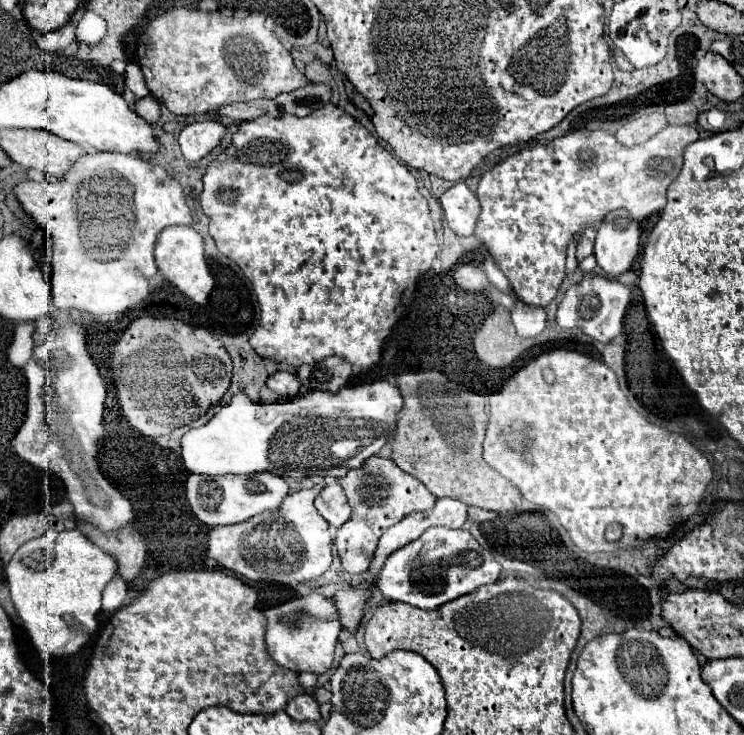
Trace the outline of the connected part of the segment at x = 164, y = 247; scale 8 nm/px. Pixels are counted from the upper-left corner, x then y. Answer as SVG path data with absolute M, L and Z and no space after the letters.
M170 226L166 230L162 230L162 234L158 236L156 242L156 264L160 274L172 282L182 294L186 294L192 302L206 306L208 298L212 294L214 288L214 280L212 274L208 270L208 262L206 262L206 254L204 254L204 240L202 236L190 228L190 226Z

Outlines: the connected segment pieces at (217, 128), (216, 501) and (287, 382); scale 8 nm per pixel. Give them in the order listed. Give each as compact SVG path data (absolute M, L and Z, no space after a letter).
M216 120L192 122L182 128L180 132L180 148L186 160L198 162L208 156L224 138L226 126Z
M258 472L258 474L244 474L244 476L228 474L220 478L206 478L206 480L202 474L190 474L186 480L186 498L190 502L190 508L194 516L208 526L240 524L266 510L278 510L286 494L288 494L286 480L272 472Z
M278 370L274 372L272 376L268 376L266 380L266 386L280 394L280 396L296 396L298 394L298 388L300 388L300 382L296 378L294 372L286 372L286 370Z

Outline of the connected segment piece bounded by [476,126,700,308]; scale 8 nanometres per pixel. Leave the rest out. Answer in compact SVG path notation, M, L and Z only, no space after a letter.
M666 126L648 142L638 146L624 146L606 130L570 132L558 136L544 146L522 150L504 158L492 170L488 170L478 184L478 200L482 206L476 236L490 250L492 258L506 274L514 294L528 306L548 306L566 276L566 248L570 238L584 226L598 224L608 212L624 208L638 222L662 212L666 206L666 190L682 170L682 154L690 142L700 138L694 126Z

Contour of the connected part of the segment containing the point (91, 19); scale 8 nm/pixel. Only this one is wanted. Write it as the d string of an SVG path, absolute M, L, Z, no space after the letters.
M86 10L76 24L76 40L84 44L96 44L106 36L106 22L102 16Z

